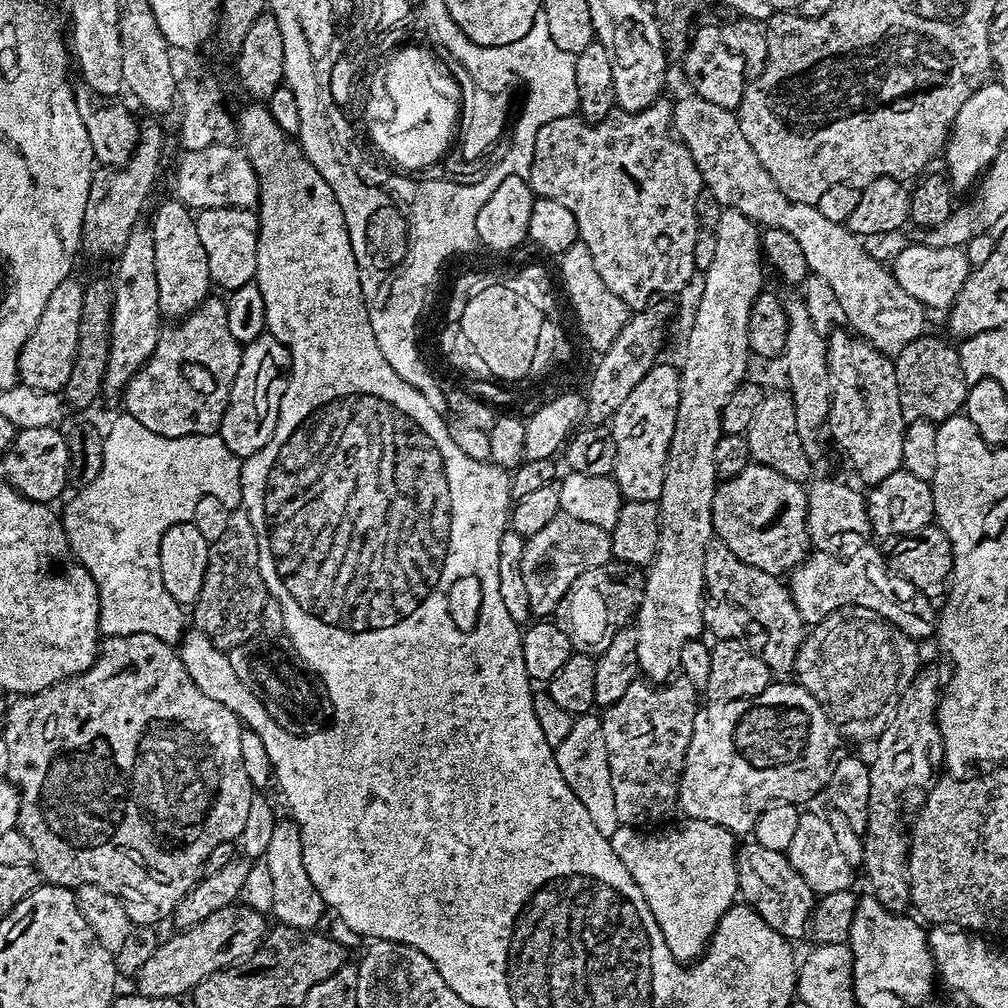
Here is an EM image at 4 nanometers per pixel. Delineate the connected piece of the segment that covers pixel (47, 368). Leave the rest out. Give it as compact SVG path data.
M76 278L63 280L50 296L48 309L39 315L38 326L30 328L26 339L19 347L20 351L20 370L18 373L19 383L30 386L34 390L43 392L60 392L66 386L70 378L70 370L76 362L76 351L80 346L80 323L82 322L82 304L84 302L83 283L79 284Z

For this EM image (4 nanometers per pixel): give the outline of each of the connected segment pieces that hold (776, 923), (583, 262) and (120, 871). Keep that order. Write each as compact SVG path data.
M755 842L741 843L736 850L736 882L743 903L753 908L775 932L781 932L790 942L806 936L812 919L814 893L785 853L766 850L766 846Z
M575 240L566 251L559 253L560 280L564 283L564 292L572 303L572 312L576 315L576 324L590 347L601 354L609 350L614 340L621 333L630 315L630 309L606 282L602 282L602 274L594 267L594 258L590 258L590 250L582 241Z
M154 634L109 636L101 643L98 652L96 661L85 672L77 672L68 680L41 692L31 692L29 696L17 695L4 716L2 738L10 750L8 774L20 794L20 813L16 823L20 832L30 838L36 855L35 865L47 883L63 884L73 890L81 884L94 884L129 905L145 904L148 908L171 913L176 903L201 879L214 846L227 840L235 841L246 826L246 813L250 810L254 789L246 774L246 762L242 762L241 717L196 685L179 651Z

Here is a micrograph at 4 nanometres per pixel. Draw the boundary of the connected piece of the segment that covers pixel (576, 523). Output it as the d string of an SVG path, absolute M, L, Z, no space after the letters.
M557 512L538 534L527 537L522 550L522 578L526 581L526 594L530 594L532 615L536 618L548 618L553 615L556 604L565 594L565 589L548 588L548 568L556 580L569 586L584 571L594 567L602 567L613 559L612 537L609 529L593 526L591 522L582 522L582 518L574 518L565 512Z

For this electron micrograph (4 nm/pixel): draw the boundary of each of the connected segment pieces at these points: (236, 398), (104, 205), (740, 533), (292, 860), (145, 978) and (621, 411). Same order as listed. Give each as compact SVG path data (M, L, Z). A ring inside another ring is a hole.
M265 334L254 338L254 342L243 345L238 374L232 383L228 409L220 424L219 437L236 453L237 457L253 456L270 442L274 426L278 426L278 414L282 398L286 396L288 377L292 374L292 356L278 338Z
M148 124L139 129L139 140L135 151L127 157L125 168L120 166L100 166L92 173L90 194L80 228L80 243L83 251L92 256L119 257L126 246L130 234L136 227L140 211L160 176L160 159L164 156L164 132L156 124Z
M749 466L732 480L723 481L712 499L712 526L719 543L743 562L774 577L791 573L810 552L808 538L808 493L799 480L791 480L769 468Z
M278 820L275 824L273 837L270 838L270 846L264 855L264 863L270 870L270 878L273 879L273 897L271 899L271 915L275 915L280 924L289 925L292 928L315 929L323 914L326 912L324 899L318 894L318 890L310 880L306 872L302 846L300 844L299 828L292 820Z
M233 902L214 910L210 918L198 922L194 927L177 931L177 936L169 940L161 939L154 954L136 973L135 991L150 998L187 997L202 978L246 961L258 951L270 928L264 919L265 913L246 907L243 902Z
M657 362L644 375L642 382L626 394L626 402L618 406L610 421L610 431L616 447L616 470L614 479L620 488L624 500L659 501L664 485L664 471L668 469L668 451L674 438L674 422L678 418L678 402L680 401L680 373L668 364Z

